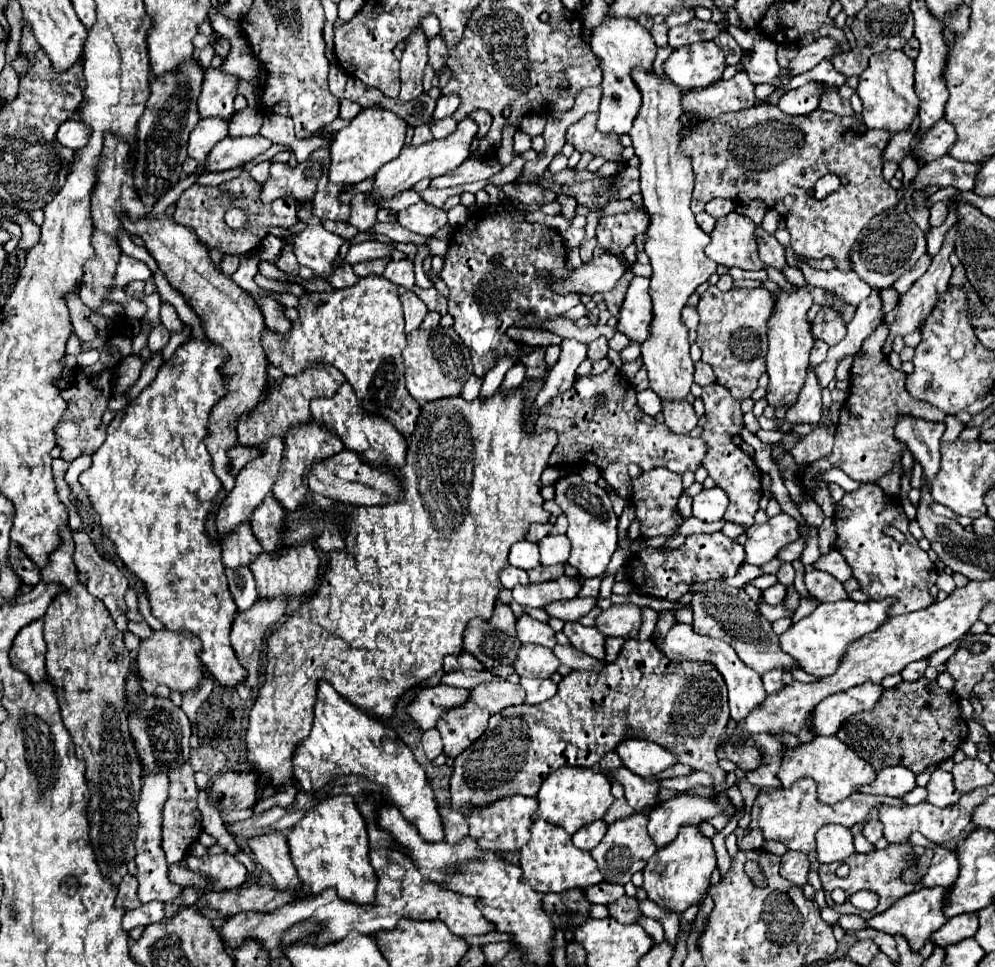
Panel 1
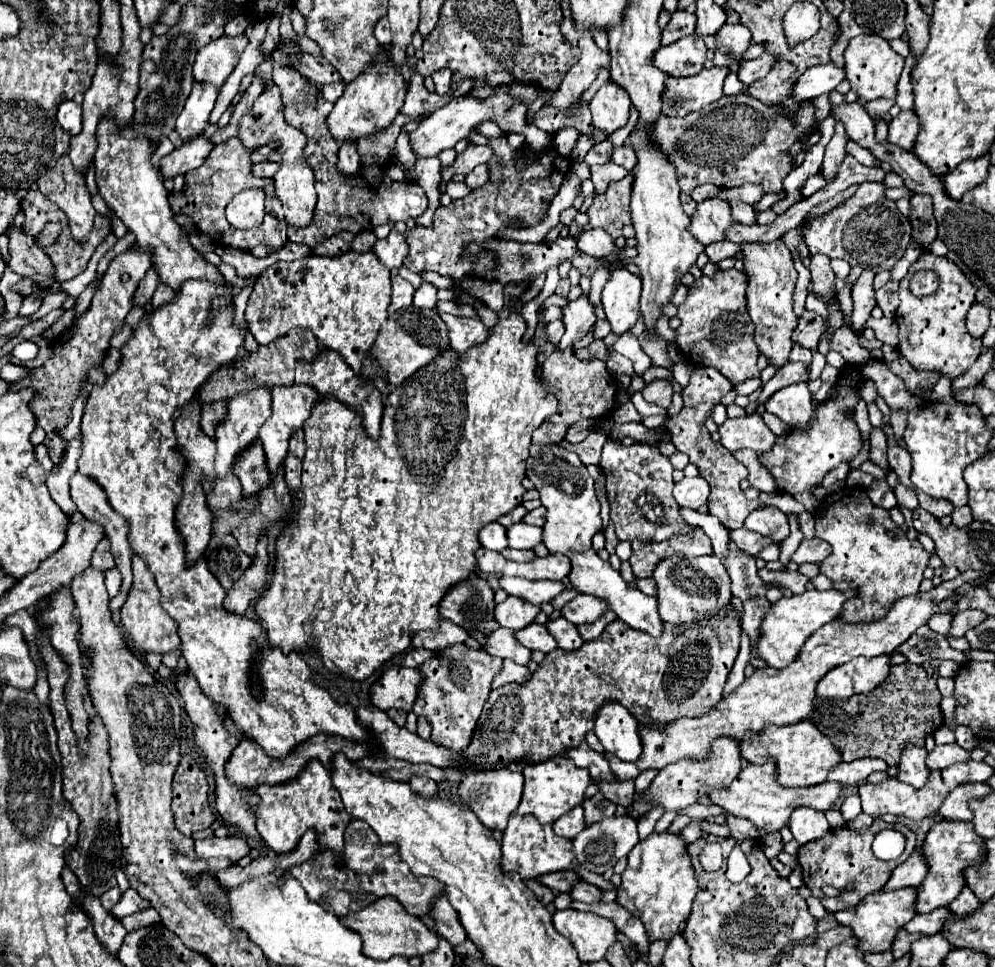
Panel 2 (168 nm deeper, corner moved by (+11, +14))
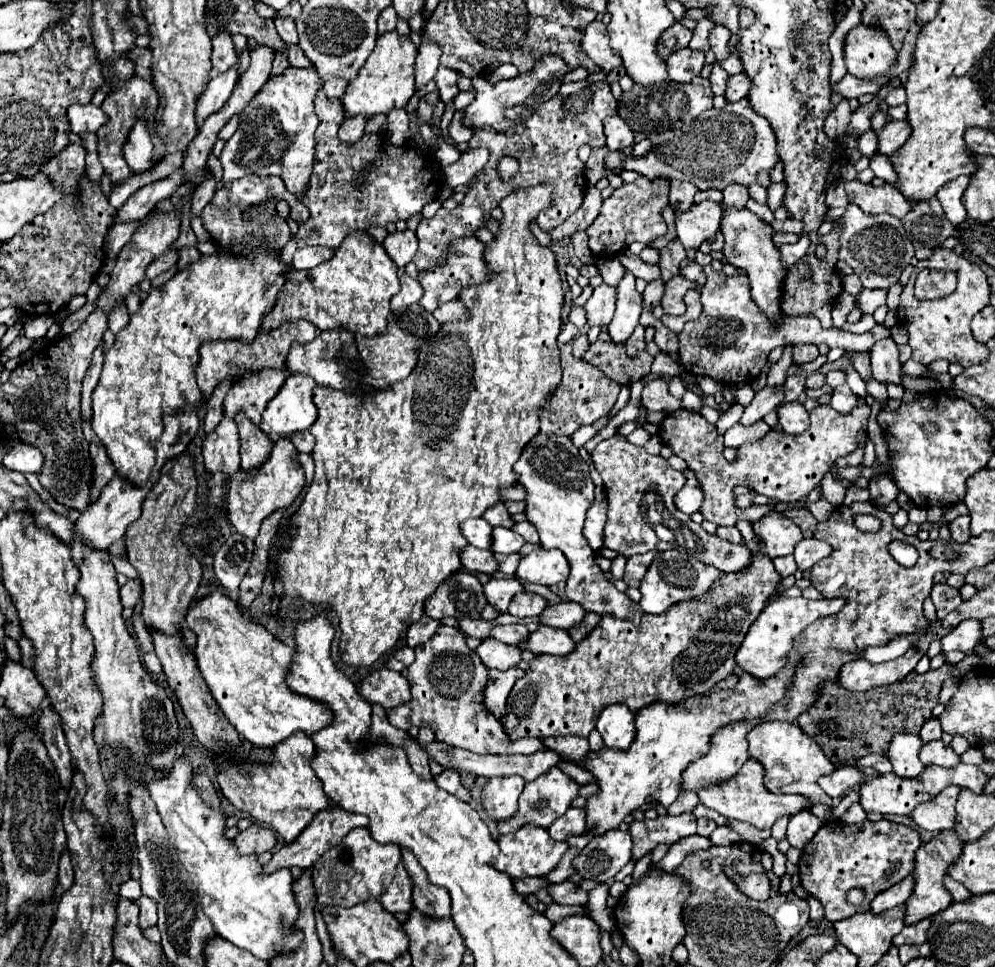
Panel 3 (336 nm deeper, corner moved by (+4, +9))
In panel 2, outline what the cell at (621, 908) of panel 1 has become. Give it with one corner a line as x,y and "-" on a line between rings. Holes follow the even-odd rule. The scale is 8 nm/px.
579,881
579,883
573,887
571,897
573,897
575,901
599,903
601,897
603,897
603,893
601,893
601,889
599,889
597,885
591,885
591,883
587,883
587,881

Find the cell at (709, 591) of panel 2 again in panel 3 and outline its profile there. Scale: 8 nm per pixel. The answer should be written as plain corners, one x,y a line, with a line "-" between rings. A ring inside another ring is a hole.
666,550
666,552
660,552
658,556
654,556
652,566
648,566
648,574
644,574
644,582
640,582
640,586
638,586
638,590
642,594
638,604
648,614
662,614
664,610
668,610
672,604
676,604
680,600
700,598
700,596
708,594
712,582
722,576
724,576
724,572
716,570
714,566
702,564
696,558
682,556
680,550

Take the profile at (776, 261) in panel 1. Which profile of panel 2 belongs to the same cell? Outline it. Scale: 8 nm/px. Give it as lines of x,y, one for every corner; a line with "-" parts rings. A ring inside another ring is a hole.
729,201
731,203
731,215
735,223
743,223
743,225
755,225
757,223
757,213
753,211
751,205
743,203
743,201

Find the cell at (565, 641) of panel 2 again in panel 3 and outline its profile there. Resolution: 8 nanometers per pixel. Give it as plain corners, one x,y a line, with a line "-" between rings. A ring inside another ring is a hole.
538,626
536,632
528,634
528,642
524,646
518,646
522,650
530,650
534,654
568,654
574,648
574,640
568,636
568,632
560,628
550,626

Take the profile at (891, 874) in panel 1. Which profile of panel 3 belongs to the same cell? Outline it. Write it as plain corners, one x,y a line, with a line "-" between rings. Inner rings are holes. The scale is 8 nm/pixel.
834,820
824,824
816,832
816,836
804,846
798,862
800,884
824,906
826,920
844,920
856,912
866,912
876,894
904,880
914,868
914,856
920,844
922,842
916,830
912,830
910,826
894,824
890,820
864,820
860,824
846,824
842,820
-
852,888
860,888
866,894
864,902
858,906
846,900
846,894

